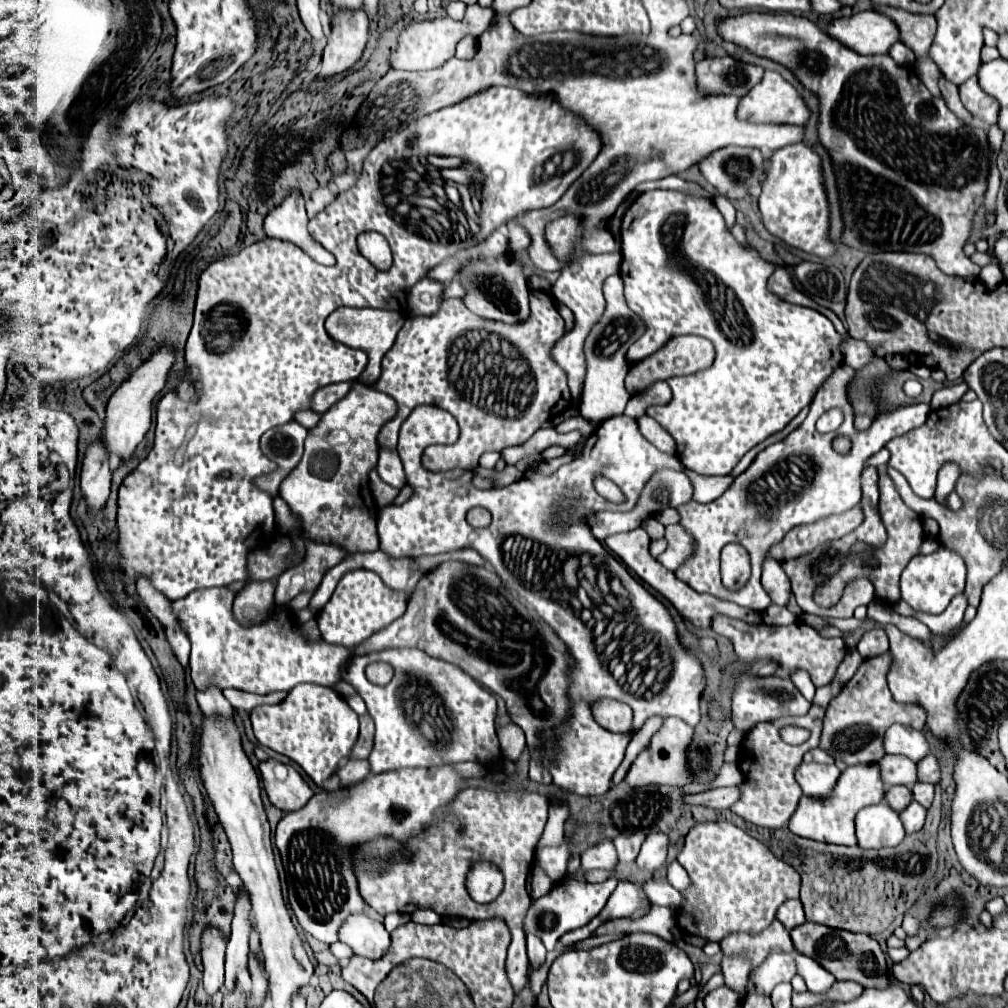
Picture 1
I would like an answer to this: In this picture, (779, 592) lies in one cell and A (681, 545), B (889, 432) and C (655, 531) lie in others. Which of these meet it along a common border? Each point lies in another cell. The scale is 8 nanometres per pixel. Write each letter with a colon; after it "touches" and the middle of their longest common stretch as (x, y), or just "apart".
A: apart
B: touches (762, 584)
C: apart

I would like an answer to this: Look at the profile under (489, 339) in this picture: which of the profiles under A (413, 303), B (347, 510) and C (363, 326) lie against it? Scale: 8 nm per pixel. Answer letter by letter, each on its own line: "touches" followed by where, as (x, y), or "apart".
A: touches (427, 315)
B: touches (389, 419)
C: touches (388, 350)

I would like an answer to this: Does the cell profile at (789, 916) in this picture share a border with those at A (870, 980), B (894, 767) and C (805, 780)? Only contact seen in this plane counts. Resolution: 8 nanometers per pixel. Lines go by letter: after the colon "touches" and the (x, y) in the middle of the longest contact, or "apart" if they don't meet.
A: touches (797, 925)
B: apart
C: apart

